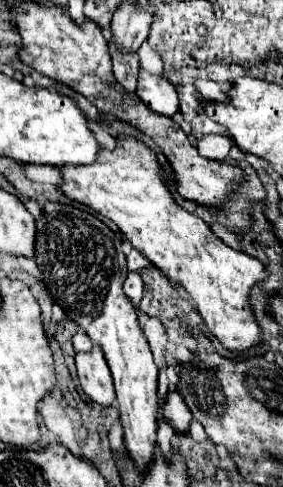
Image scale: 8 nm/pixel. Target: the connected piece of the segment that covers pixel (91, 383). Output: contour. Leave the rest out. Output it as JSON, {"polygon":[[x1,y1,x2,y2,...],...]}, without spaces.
{"polygon":[[94,345,88,353,76,353,74,361,76,361,82,391,94,403,112,405,116,399,114,383,110,379,110,369,102,355,102,349,98,345]]}

